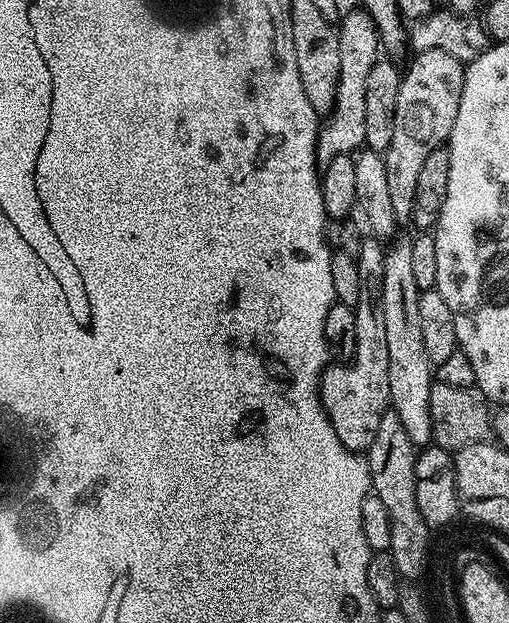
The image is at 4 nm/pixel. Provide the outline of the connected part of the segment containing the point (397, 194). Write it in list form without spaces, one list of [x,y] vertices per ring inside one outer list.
[[[430,48],[412,55],[411,65],[402,69],[397,90],[397,104],[393,106],[393,134],[391,147],[382,153],[385,174],[389,178],[389,202],[393,202],[393,214],[396,221],[410,221],[413,210],[413,198],[417,194],[417,174],[424,164],[425,158],[433,154],[433,150],[444,147],[451,138],[453,122],[457,118],[457,110],[461,102],[463,89],[464,61],[458,60],[440,48]]]

